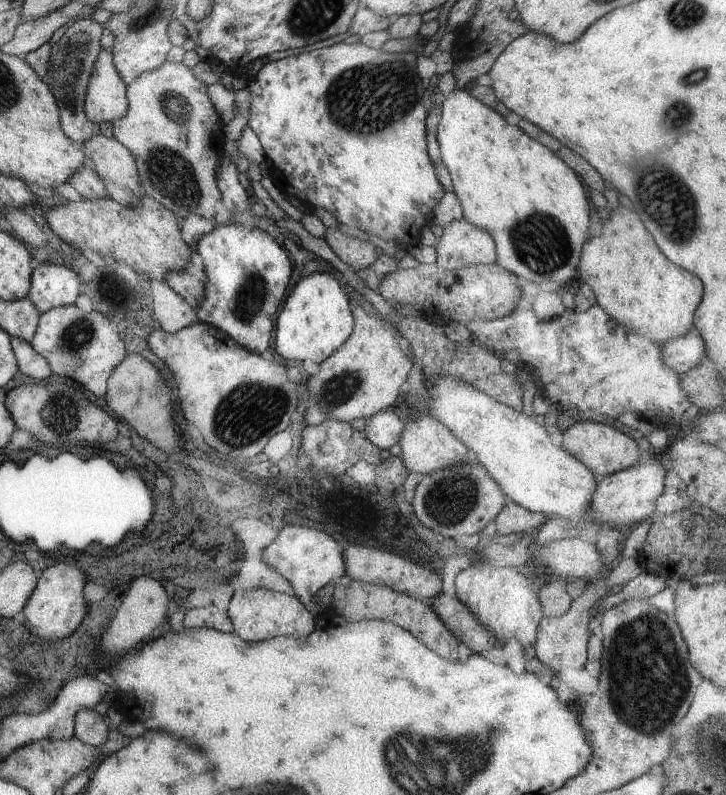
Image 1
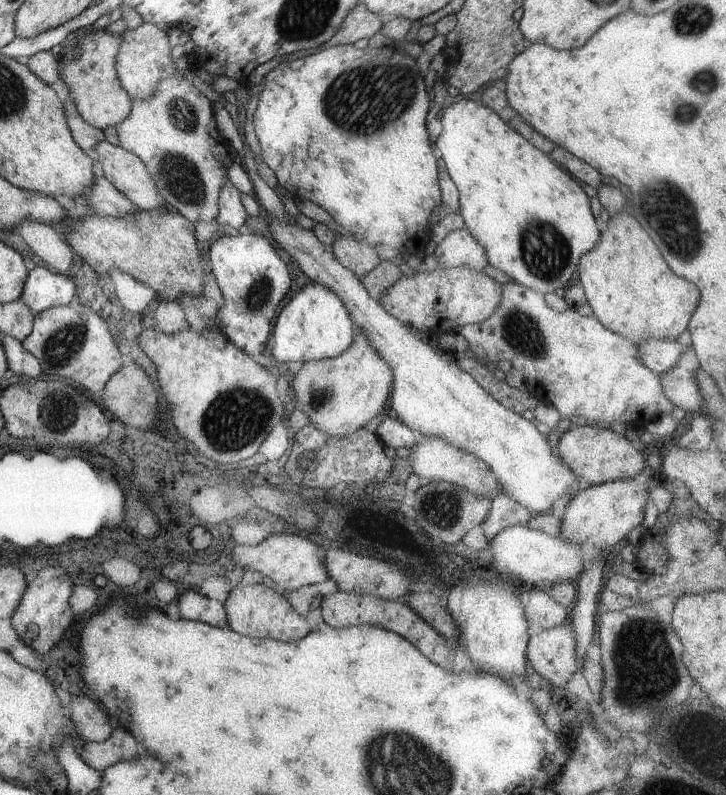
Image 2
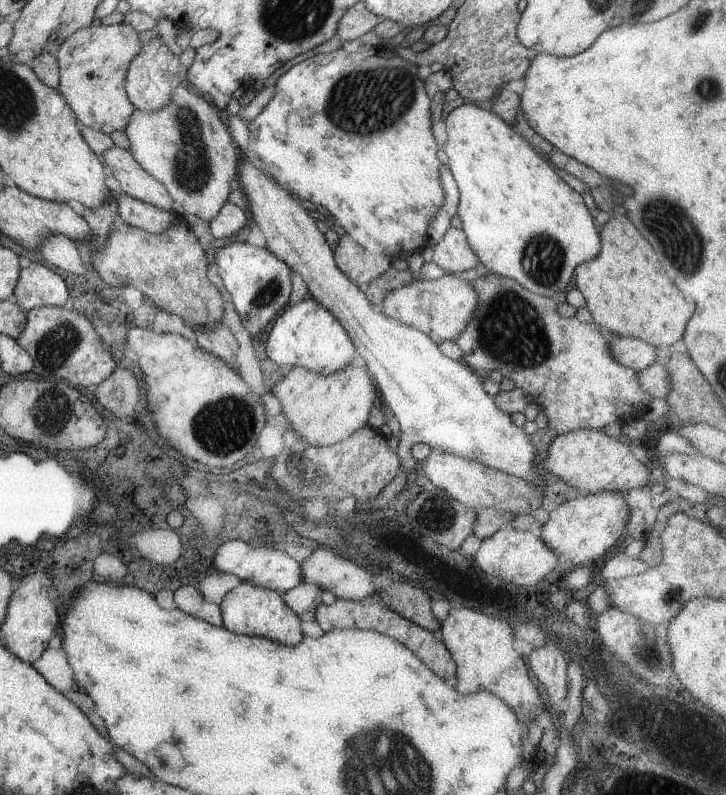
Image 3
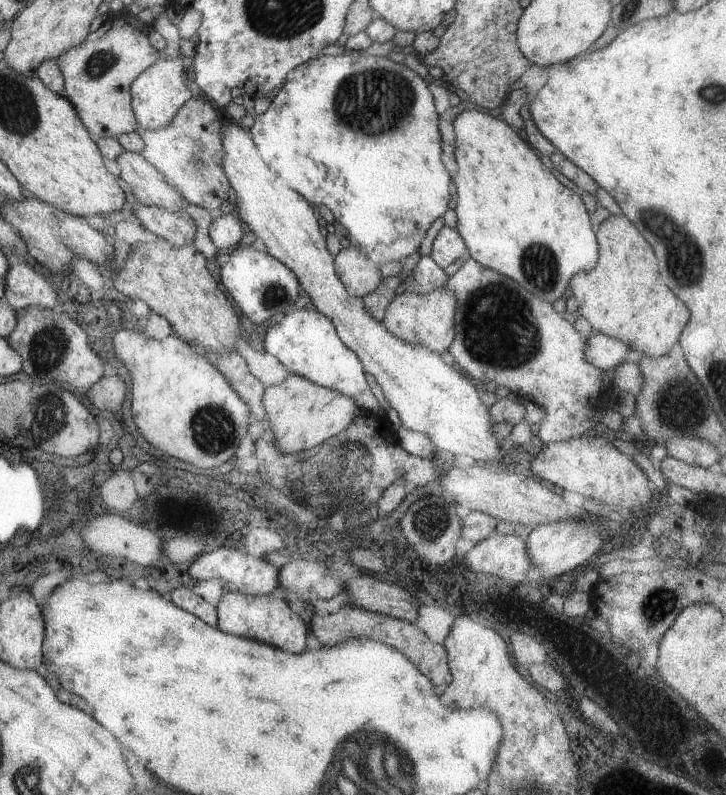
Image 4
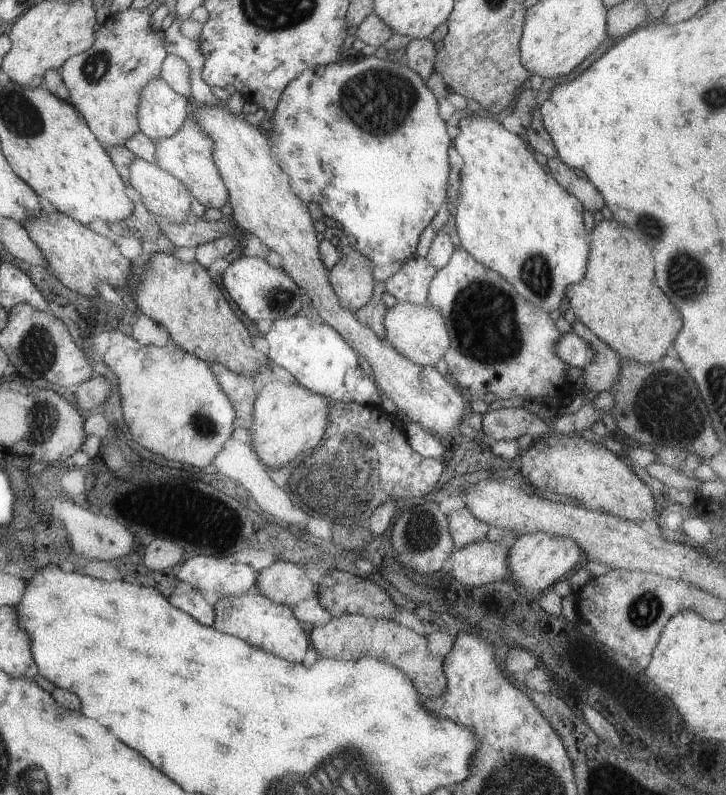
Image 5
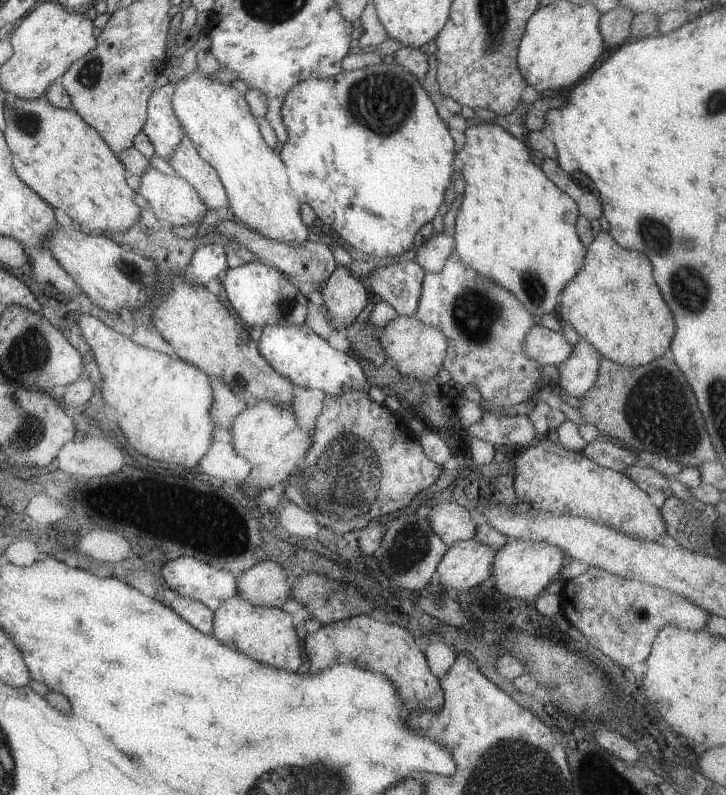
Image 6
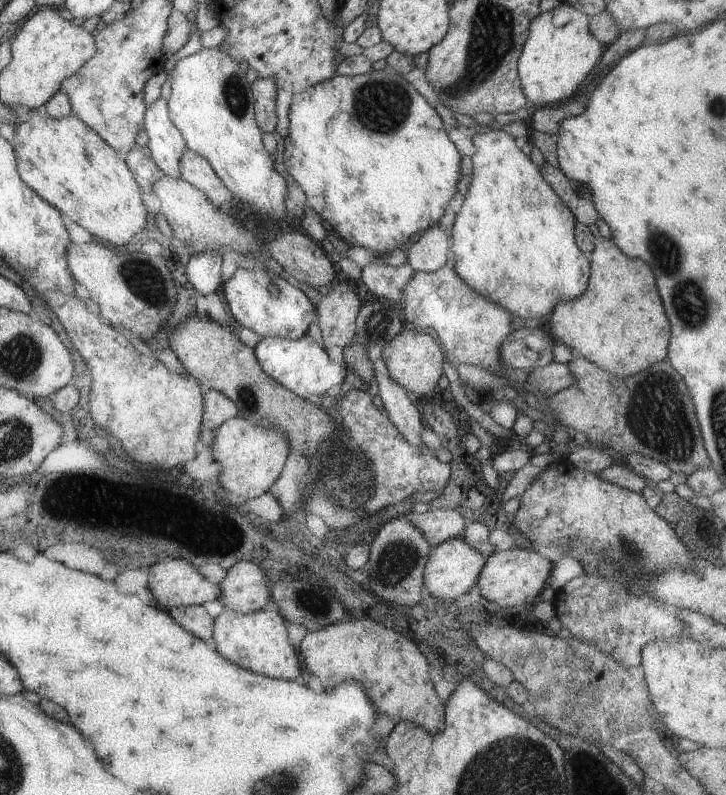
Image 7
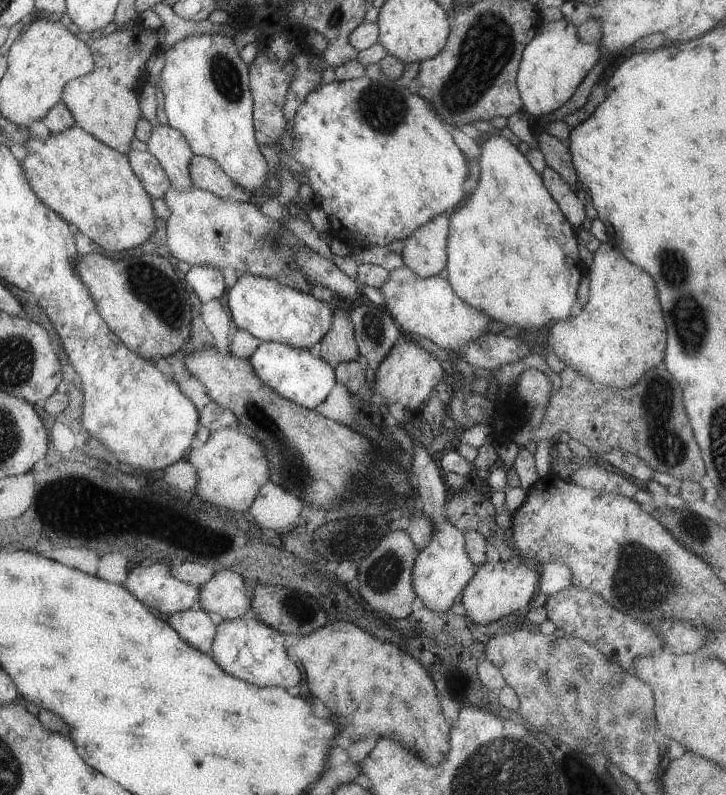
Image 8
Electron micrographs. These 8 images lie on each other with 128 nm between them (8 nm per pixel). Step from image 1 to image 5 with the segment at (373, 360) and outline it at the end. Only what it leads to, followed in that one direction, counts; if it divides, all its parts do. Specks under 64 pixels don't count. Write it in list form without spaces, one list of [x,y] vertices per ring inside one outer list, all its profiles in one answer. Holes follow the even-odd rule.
[[[268,382],[258,388],[253,403],[252,423],[248,426],[247,444],[261,464],[272,469],[284,467],[295,456],[312,449],[320,441],[328,423],[326,414],[331,400],[303,388],[297,382],[286,385]]]

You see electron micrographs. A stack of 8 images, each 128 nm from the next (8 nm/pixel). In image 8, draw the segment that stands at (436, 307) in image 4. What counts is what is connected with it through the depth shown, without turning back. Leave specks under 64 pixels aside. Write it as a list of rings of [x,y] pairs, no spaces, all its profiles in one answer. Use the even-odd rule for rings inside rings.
[[[402,338],[396,341],[394,346],[385,354],[375,373],[375,386],[373,392],[380,394],[386,405],[400,402],[406,413],[416,414],[417,408],[420,409],[422,403],[428,398],[429,392],[440,381],[443,376],[443,368],[440,361],[424,348],[415,346],[410,340]]]

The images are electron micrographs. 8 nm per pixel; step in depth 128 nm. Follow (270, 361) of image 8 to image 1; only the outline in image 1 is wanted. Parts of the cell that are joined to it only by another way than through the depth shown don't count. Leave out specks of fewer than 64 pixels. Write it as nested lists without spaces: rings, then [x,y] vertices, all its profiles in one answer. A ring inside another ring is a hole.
[[[317,270],[301,278],[287,294],[275,320],[273,348],[276,355],[285,360],[311,360],[319,364],[347,340],[353,323],[349,298],[345,297],[338,280],[329,273]]]

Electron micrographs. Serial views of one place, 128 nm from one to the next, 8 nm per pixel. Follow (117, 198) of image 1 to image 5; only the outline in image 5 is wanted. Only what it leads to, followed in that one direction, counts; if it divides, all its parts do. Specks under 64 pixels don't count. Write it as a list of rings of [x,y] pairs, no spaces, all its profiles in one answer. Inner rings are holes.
[[[137,157],[128,164],[128,170],[127,184],[139,192],[142,203],[150,214],[159,219],[167,219],[172,223],[184,223],[191,218],[190,192],[172,174],[159,168],[155,162],[150,163]]]

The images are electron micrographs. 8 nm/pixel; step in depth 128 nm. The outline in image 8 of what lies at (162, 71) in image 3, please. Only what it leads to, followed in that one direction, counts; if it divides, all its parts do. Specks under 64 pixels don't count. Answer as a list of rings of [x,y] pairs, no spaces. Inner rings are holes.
[[[159,122],[158,126],[151,126],[146,151],[159,162],[169,180],[170,188],[173,190],[192,188],[187,166],[191,156],[194,155],[185,138],[178,134],[177,130]]]

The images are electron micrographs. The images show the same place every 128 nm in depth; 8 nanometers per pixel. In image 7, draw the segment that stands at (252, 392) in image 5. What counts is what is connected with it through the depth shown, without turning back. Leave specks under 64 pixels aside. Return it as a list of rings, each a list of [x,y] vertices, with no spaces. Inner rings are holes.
[[[205,390],[202,406],[201,429],[217,429],[225,420],[238,416],[235,402],[229,400],[217,390]]]

